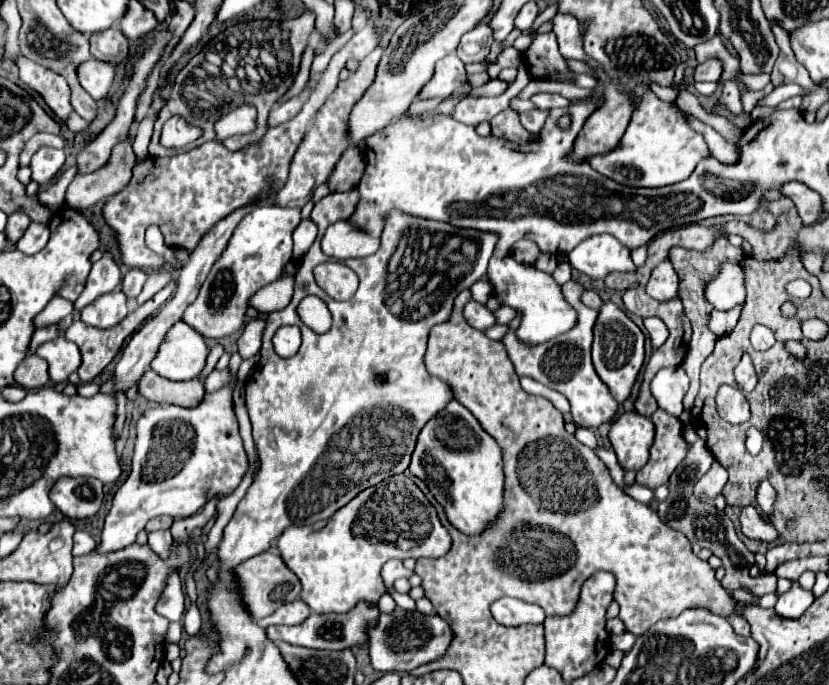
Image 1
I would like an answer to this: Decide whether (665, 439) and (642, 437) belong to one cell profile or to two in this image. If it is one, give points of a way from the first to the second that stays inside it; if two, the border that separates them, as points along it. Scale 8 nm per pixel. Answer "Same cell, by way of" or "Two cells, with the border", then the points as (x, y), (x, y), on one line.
Two cells, with the border (637, 473), (648, 463), (648, 460), (650, 459), (650, 448), (652, 447), (655, 438), (655, 426), (652, 422), (651, 417)

